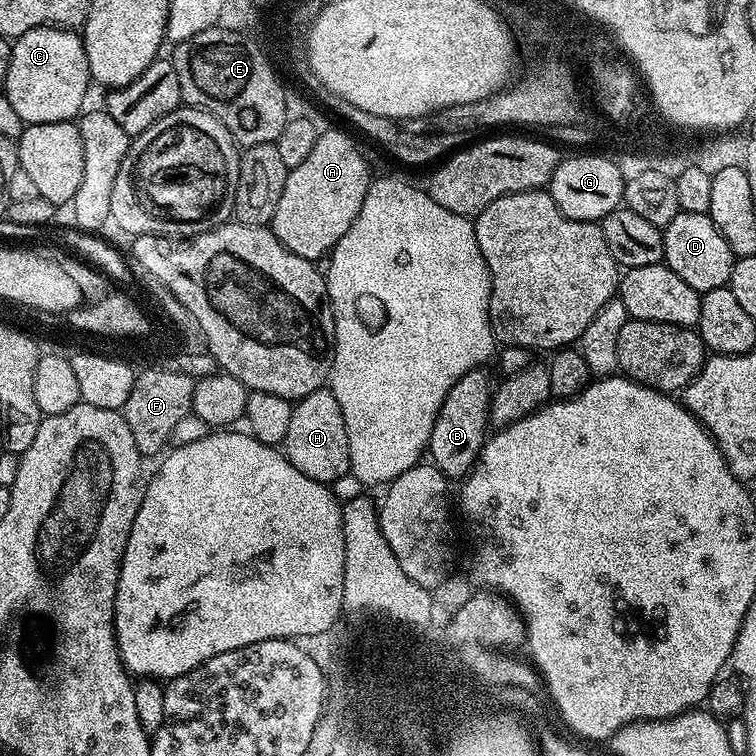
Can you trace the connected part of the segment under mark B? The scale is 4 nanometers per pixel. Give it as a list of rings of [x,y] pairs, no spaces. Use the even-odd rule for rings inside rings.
[[[477,370],[462,374],[462,378],[458,378],[458,382],[450,388],[450,394],[446,394],[442,410],[438,410],[438,418],[434,422],[426,452],[429,457],[432,455],[431,463],[448,478],[463,478],[476,465],[490,432],[493,388],[493,381],[488,381],[484,370]]]

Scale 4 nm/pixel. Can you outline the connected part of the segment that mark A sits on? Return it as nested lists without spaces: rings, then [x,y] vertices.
[[[336,126],[320,134],[314,142],[314,150],[298,166],[289,168],[286,186],[282,186],[282,198],[278,198],[278,210],[270,225],[272,232],[298,258],[320,262],[331,253],[332,248],[350,230],[358,210],[368,193],[370,175],[368,164],[360,148]]]

